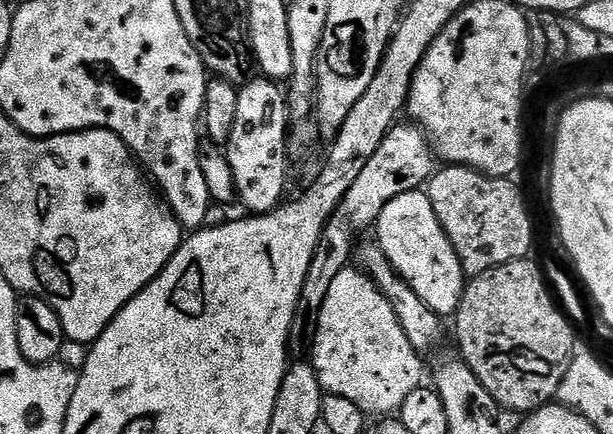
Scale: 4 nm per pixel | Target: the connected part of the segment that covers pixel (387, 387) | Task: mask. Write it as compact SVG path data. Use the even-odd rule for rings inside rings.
M357 268L344 269L340 276L336 276L336 280L332 280L332 288L328 288L324 308L320 308L312 354L313 350L312 365L323 391L352 400L352 404L356 404L370 416L390 416L401 411L404 400L408 400L408 396L412 396L412 392L423 385L423 355L412 348L408 336L404 336L404 328L400 328L400 320L396 312L392 312L388 300Z

